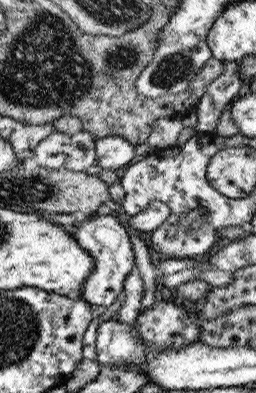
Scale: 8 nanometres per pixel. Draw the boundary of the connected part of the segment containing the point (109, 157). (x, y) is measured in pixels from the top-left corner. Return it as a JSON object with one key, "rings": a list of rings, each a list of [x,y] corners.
{"rings":[[[110,136],[95,142],[95,157],[103,170],[121,173],[136,156],[135,145],[120,136]]]}

